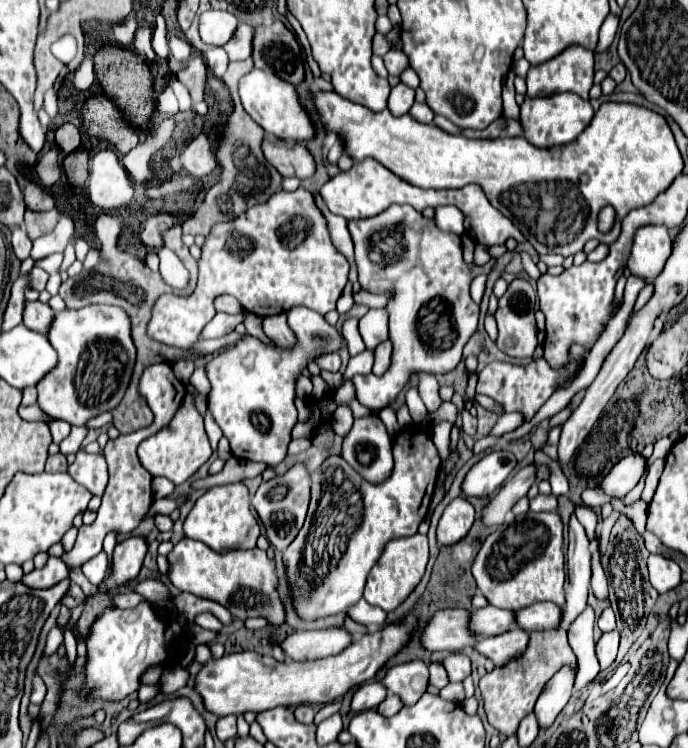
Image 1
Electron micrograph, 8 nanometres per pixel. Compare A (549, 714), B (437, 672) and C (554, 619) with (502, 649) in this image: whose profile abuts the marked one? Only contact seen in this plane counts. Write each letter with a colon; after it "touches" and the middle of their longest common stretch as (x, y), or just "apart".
A: apart
B: apart
C: touches (522, 628)

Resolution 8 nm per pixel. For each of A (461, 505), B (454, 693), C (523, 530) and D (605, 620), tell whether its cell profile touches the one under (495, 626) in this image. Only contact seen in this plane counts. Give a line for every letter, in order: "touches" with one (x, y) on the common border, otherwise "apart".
A: apart
B: apart
C: touches (501, 607)
D: apart

